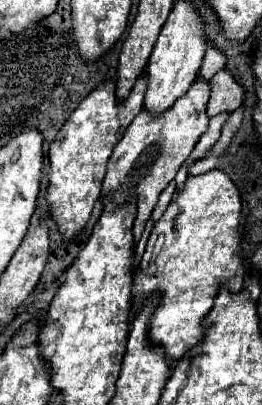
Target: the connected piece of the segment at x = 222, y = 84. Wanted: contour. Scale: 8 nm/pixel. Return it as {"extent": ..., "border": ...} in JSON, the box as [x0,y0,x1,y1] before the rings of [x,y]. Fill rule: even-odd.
{"extent":[206,69,244,117],"border":[[[222,69],[210,81],[210,101],[206,113],[210,117],[220,113],[232,113],[242,105],[242,99],[244,99],[242,87],[226,69]]]}

